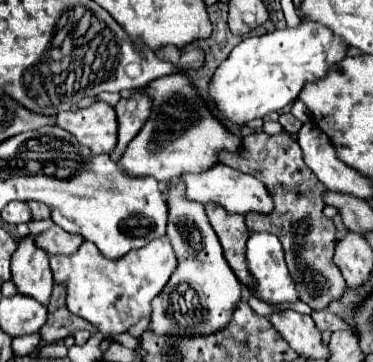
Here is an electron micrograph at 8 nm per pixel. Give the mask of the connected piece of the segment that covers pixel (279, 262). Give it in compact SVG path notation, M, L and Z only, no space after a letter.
M250 232L248 240L246 240L246 264L248 264L248 272L254 278L254 286L250 288L250 292L276 306L276 304L286 304L286 302L298 302L298 292L294 286L294 280L290 276L290 270L286 266L284 260L284 248L280 244L280 240L274 234L268 232Z

